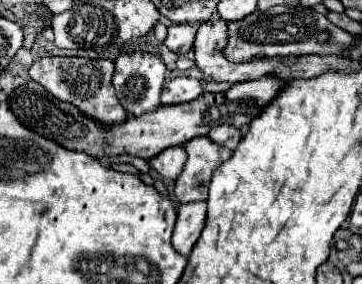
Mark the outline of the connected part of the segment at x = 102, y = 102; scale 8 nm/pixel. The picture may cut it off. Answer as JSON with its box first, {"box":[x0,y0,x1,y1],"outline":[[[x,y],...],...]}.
{"box":[30,56,126,124],"outline":[[[46,56],[36,60],[30,66],[30,78],[46,88],[48,94],[52,94],[58,100],[70,102],[76,106],[84,116],[90,116],[104,124],[118,124],[126,120],[126,110],[116,98],[114,86],[114,62],[112,60],[90,60],[90,58],[66,58],[66,56]]]}

